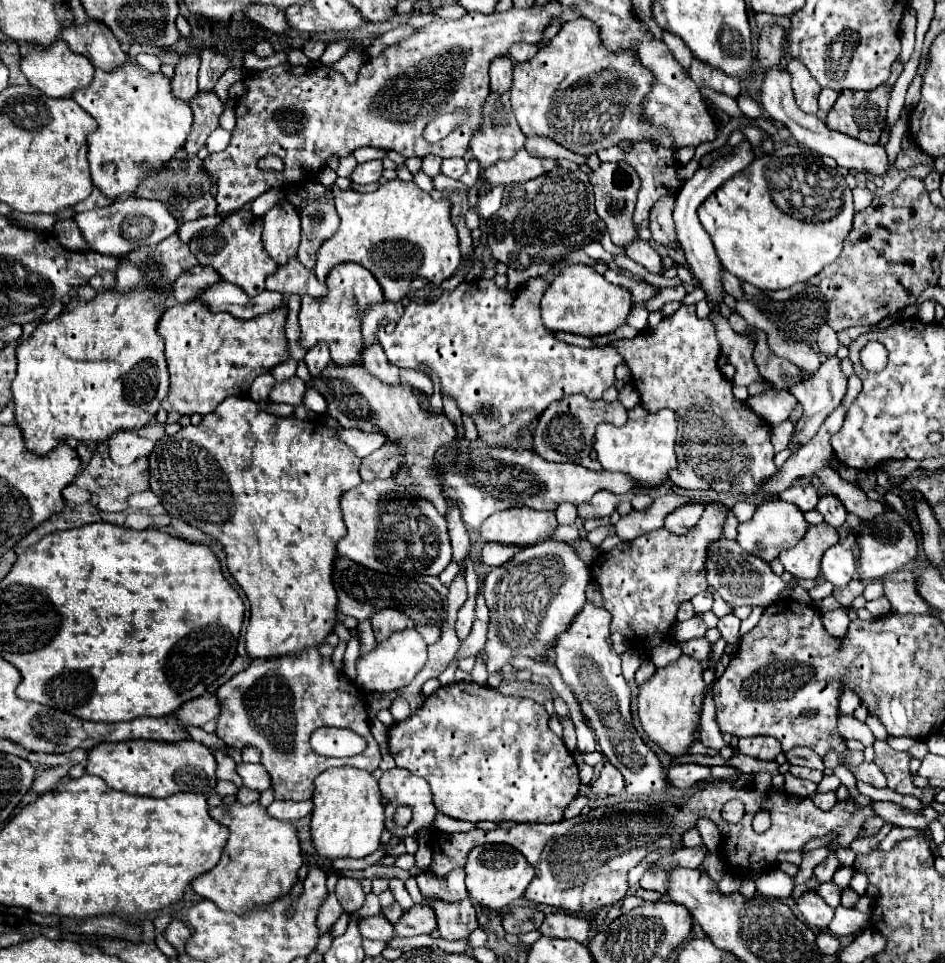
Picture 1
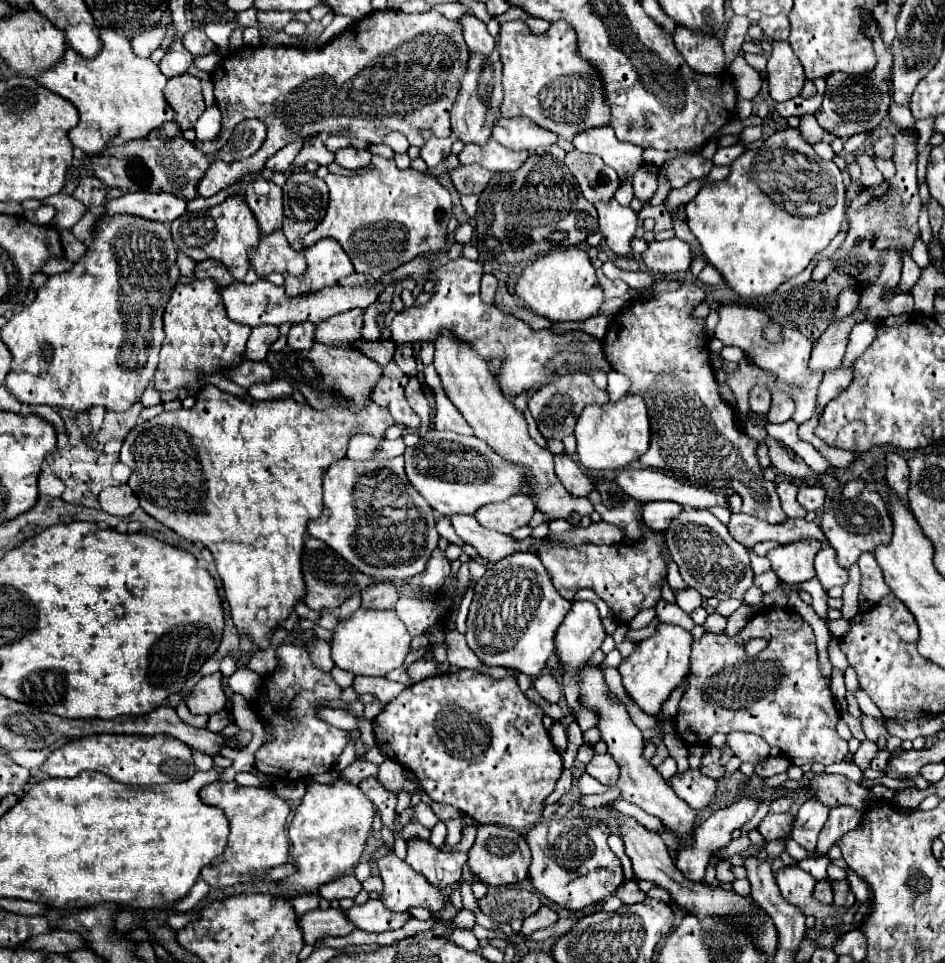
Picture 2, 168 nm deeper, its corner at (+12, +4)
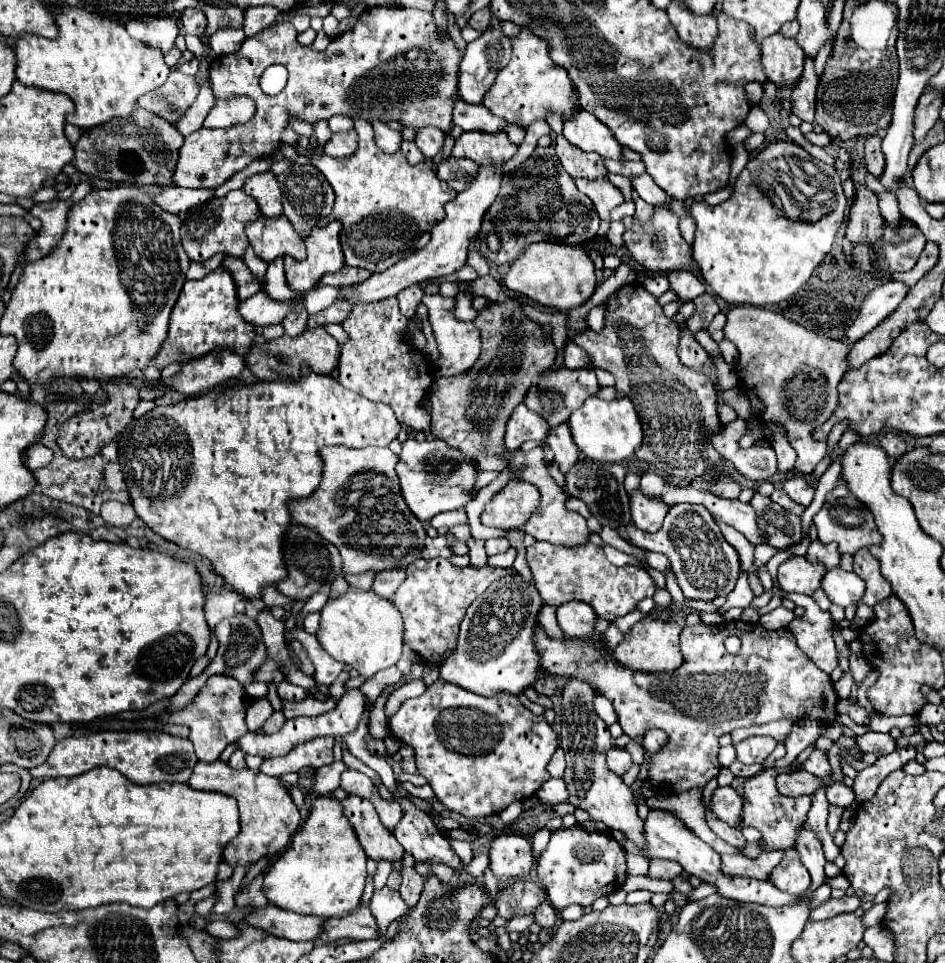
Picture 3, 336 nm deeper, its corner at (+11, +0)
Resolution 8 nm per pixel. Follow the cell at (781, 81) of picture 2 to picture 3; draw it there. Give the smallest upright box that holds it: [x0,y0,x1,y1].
[761,33,803,85]

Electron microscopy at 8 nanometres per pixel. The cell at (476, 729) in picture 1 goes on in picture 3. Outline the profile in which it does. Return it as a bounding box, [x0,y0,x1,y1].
[389,681,559,819]

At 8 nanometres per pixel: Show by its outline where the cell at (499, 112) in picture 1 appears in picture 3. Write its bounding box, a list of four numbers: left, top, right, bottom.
[459,27,513,105]

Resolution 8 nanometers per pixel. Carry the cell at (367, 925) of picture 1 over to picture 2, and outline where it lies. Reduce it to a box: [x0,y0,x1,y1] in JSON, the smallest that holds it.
[298,907,354,945]

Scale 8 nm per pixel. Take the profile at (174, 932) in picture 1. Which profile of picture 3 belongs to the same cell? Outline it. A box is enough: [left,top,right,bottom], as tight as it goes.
[207,921,239,939]

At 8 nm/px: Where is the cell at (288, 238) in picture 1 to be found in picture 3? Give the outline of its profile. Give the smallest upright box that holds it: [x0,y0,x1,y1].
[243,171,283,217]

